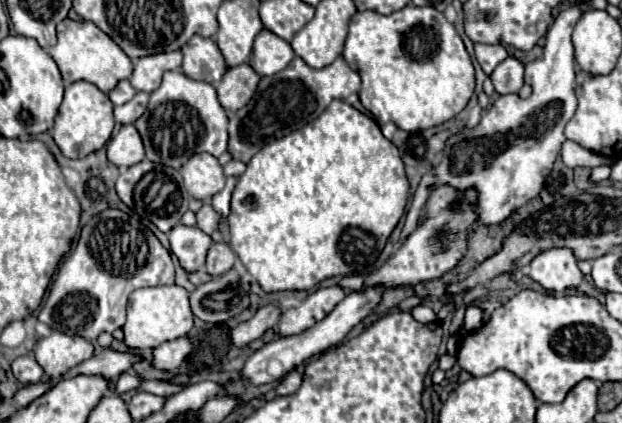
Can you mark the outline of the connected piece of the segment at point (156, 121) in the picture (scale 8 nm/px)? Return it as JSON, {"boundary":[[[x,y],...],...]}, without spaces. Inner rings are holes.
{"boundary":[[[168,71],[162,85],[150,95],[146,113],[134,123],[144,147],[146,157],[154,163],[180,169],[194,153],[210,153],[220,157],[228,145],[228,117],[218,103],[216,89],[210,83],[188,79],[182,71]]]}

